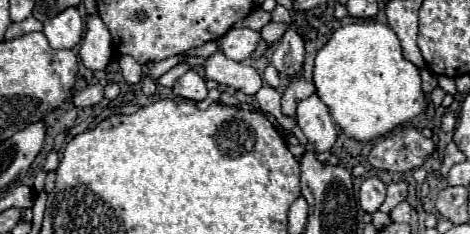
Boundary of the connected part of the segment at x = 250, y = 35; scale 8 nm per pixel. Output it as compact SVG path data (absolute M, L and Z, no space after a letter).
M235 27L217 39L217 49L233 61L245 61L251 57L259 43L259 33L247 27Z

